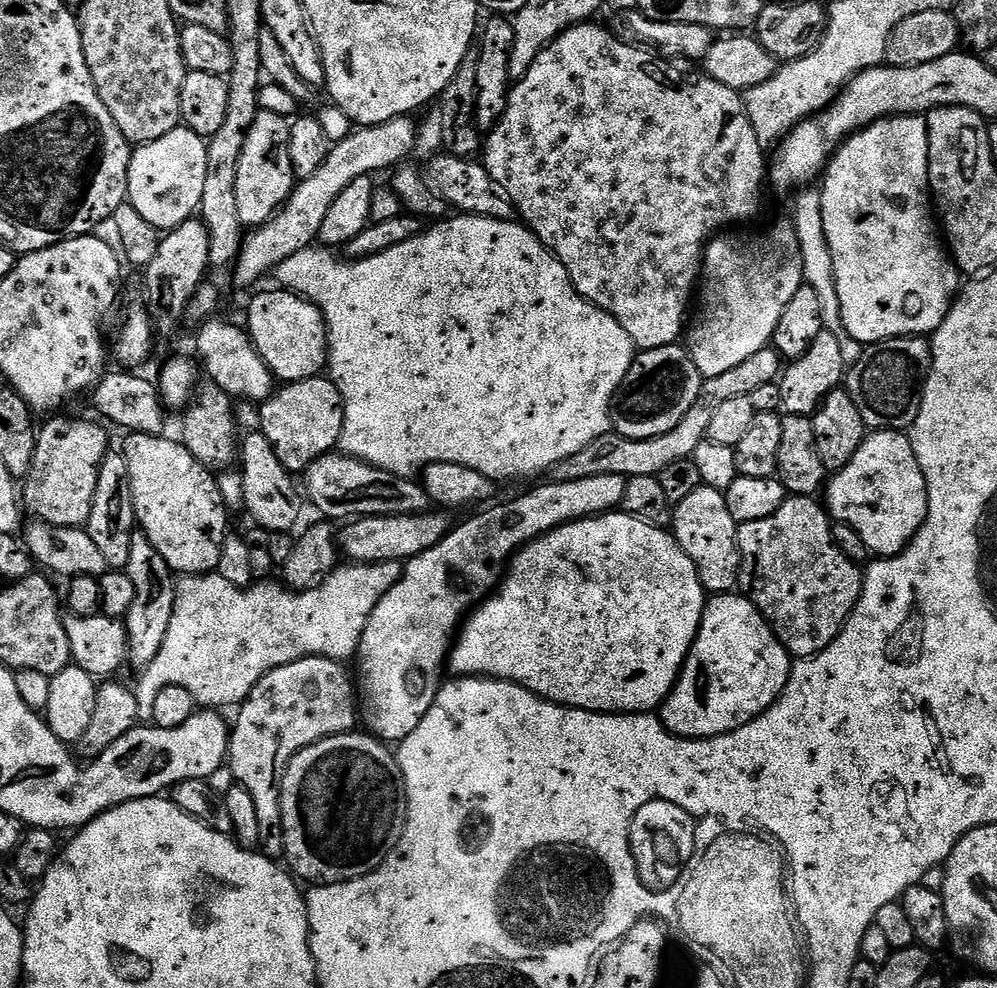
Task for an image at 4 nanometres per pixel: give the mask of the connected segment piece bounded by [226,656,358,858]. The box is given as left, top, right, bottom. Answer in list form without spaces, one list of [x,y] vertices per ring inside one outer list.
[[[301,656],[293,658],[286,666],[278,666],[267,672],[250,690],[250,694],[239,705],[240,713],[236,724],[231,725],[228,738],[227,767],[232,767],[232,780],[241,784],[254,798],[258,809],[258,830],[260,831],[260,848],[263,855],[269,858],[280,858],[284,854],[284,827],[280,817],[280,783],[284,781],[284,771],[296,755],[312,744],[331,736],[346,734],[357,727],[358,688],[352,685],[352,676],[344,669],[345,665],[338,660],[325,656]]]

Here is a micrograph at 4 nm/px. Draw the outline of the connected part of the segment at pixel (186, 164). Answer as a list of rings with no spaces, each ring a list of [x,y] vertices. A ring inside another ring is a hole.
[[[187,126],[170,130],[166,138],[158,138],[149,144],[139,145],[132,153],[132,161],[128,167],[128,199],[127,203],[142,218],[157,230],[171,230],[182,222],[193,219],[197,215],[202,198],[202,186],[206,186],[206,162],[208,161],[208,145],[205,137],[191,132]]]

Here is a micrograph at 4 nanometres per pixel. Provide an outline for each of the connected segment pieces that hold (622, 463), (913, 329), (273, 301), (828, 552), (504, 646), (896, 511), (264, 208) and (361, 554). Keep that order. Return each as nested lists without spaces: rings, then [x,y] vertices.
[[[718,374],[711,377],[706,384],[707,398],[701,399],[699,404],[695,404],[686,414],[686,418],[682,418],[682,422],[678,422],[678,426],[674,426],[674,430],[649,440],[631,440],[615,434],[598,438],[594,442],[590,442],[590,446],[586,446],[586,450],[578,450],[578,454],[566,458],[566,462],[557,466],[554,470],[554,479],[558,482],[578,482],[578,478],[594,478],[598,474],[618,474],[625,478],[659,476],[662,470],[666,470],[666,466],[670,466],[670,462],[695,457],[697,455],[696,448],[694,445],[688,444],[688,440],[693,440],[696,444],[705,443],[710,426],[710,414],[716,409],[717,404],[721,404],[730,394],[728,382],[730,382],[729,374]]]
[[[923,115],[885,116],[874,122],[869,128],[855,132],[836,149],[836,155],[828,161],[823,173],[824,188],[820,192],[822,198],[822,222],[826,226],[826,238],[830,246],[830,254],[834,258],[834,278],[838,286],[838,302],[842,306],[842,322],[844,332],[852,335],[860,346],[877,344],[883,340],[892,340],[896,336],[923,336],[936,331],[952,309],[952,301],[956,299],[962,288],[962,273],[956,267],[947,247],[938,235],[938,224],[930,207],[930,189],[928,186],[928,121]]]
[[[291,291],[264,292],[248,308],[246,331],[280,382],[314,379],[329,367],[328,322],[320,307]]]
[[[789,495],[784,505],[770,518],[746,522],[736,530],[740,547],[740,580],[748,583],[747,595],[754,606],[768,619],[774,634],[793,657],[817,656],[840,637],[856,603],[864,592],[864,572],[840,549],[837,537],[832,537],[833,521],[823,503],[811,496]]]
[[[623,510],[605,512],[603,516],[575,520],[572,524],[563,524],[553,532],[546,532],[537,540],[524,545],[512,557],[498,591],[465,619],[450,653],[450,668],[460,678],[509,680],[511,684],[522,686],[534,695],[541,696],[543,700],[562,704],[566,708],[581,708],[587,712],[605,714],[648,714],[659,709],[680,679],[680,669],[688,659],[688,651],[692,649],[692,643],[700,629],[700,620],[704,617],[705,603],[706,589],[698,570],[671,531],[657,528]]]
[[[876,430],[865,435],[862,446],[858,446],[858,454],[854,454],[854,458],[827,481],[827,492],[826,508],[831,519],[849,524],[858,540],[860,535],[861,542],[880,558],[897,556],[903,552],[918,534],[928,513],[926,478],[918,466],[918,458],[914,458],[911,439],[900,430]]]
[[[257,111],[254,126],[246,134],[246,146],[242,146],[242,158],[238,158],[238,182],[234,186],[241,225],[263,226],[291,201],[288,199],[292,196],[292,187],[298,184],[290,162],[291,133],[289,117]]]
[[[429,510],[413,516],[361,516],[343,525],[344,530],[342,528],[338,534],[338,548],[343,555],[344,552],[348,555],[349,561],[357,564],[381,564],[383,560],[407,562],[418,554],[438,546],[438,542],[448,536],[454,527],[453,521],[448,521],[448,516],[449,513],[444,510]]]

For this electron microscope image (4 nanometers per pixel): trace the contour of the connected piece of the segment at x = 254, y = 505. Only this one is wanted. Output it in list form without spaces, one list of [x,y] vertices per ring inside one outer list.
[[[255,430],[246,435],[242,440],[242,449],[239,451],[238,458],[240,462],[244,462],[242,473],[244,475],[244,508],[249,512],[262,527],[265,528],[265,533],[271,534],[274,532],[292,532],[295,529],[295,524],[300,520],[300,496],[302,500],[302,492],[296,489],[293,473],[279,461],[278,454],[275,452],[275,446],[264,436],[260,430]]]

